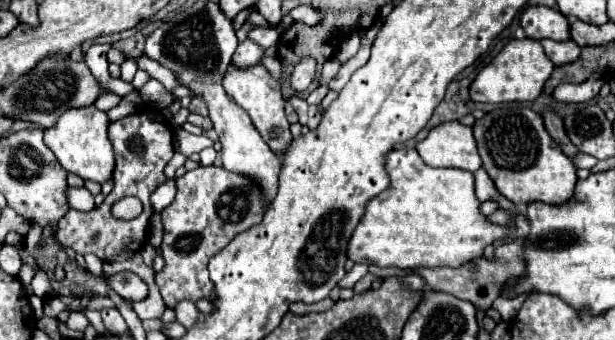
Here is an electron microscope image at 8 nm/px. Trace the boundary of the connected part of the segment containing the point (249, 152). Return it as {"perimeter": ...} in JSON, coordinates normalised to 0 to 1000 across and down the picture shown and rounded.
{"perimeter":[[[306,244],[312,285],[332,291],[338,309],[338,344],[348,362],[348,385],[358,403],[361,421],[361,479],[364,497],[380,503],[380,509],[397,509],[407,515],[413,532],[423,538],[429,556],[429,591],[439,597],[449,579],[449,550],[452,550],[452,515],[455,515],[455,468],[442,450],[442,438],[429,421],[416,374],[410,368],[403,332],[380,303],[377,285],[367,279],[364,256],[354,244]]]}

